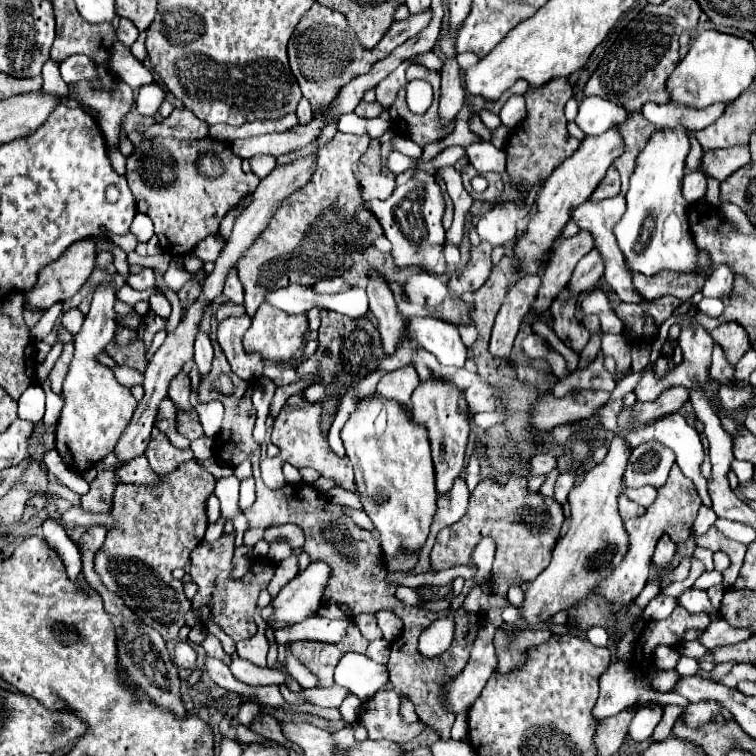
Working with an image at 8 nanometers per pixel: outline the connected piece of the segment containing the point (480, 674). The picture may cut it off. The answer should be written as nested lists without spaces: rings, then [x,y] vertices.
[[[489,621],[479,629],[479,635],[471,647],[471,657],[465,669],[447,685],[447,709],[453,713],[467,711],[471,703],[479,697],[481,689],[489,681],[495,665],[497,655],[493,647],[495,625]]]

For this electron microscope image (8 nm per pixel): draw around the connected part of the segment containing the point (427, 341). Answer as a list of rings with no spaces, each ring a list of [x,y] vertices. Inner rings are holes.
[[[411,319],[409,333],[413,339],[419,341],[429,353],[433,353],[439,363],[451,367],[463,367],[467,361],[467,347],[463,345],[459,331],[455,325],[441,321],[441,319]]]

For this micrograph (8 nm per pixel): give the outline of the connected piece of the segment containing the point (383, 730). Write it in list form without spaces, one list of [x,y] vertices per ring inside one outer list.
[[[379,689],[371,699],[363,701],[357,721],[367,729],[369,739],[391,739],[395,743],[407,743],[427,727],[423,721],[401,721],[399,703],[401,697],[393,689]]]

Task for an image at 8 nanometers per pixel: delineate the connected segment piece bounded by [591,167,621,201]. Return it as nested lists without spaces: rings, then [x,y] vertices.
[[[609,167],[607,175],[603,177],[603,181],[601,181],[599,187],[593,191],[591,201],[601,201],[601,199],[607,199],[607,197],[615,197],[615,195],[619,195],[619,187],[621,187],[619,171],[617,171],[615,167]]]

